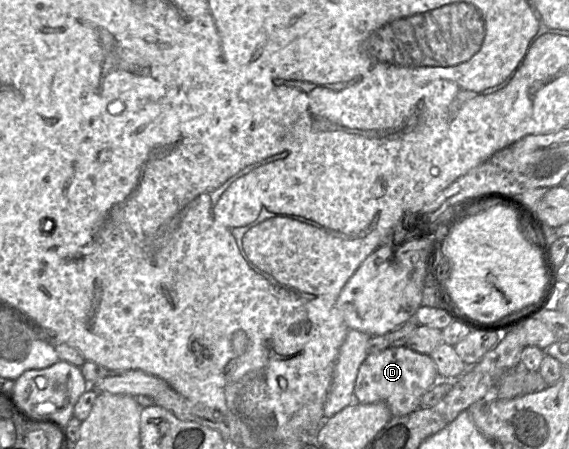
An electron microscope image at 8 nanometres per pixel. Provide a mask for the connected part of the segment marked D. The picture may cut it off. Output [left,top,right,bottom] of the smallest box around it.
[354,346,440,417]

